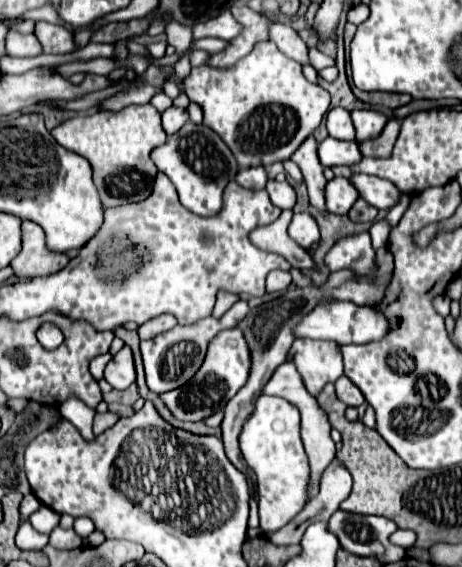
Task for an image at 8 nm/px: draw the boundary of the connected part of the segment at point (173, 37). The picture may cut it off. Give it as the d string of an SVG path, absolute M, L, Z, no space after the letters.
M167 20L165 34L167 34L169 44L175 46L175 54L183 54L193 40L189 26L183 26L183 24L177 24L177 22L171 22L171 20Z

